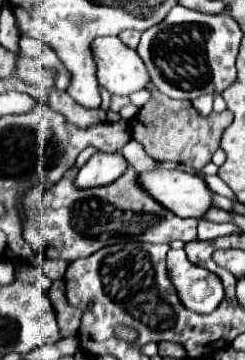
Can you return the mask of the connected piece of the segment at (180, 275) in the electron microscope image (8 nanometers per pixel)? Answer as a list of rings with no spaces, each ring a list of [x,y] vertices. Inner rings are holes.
[[[169,250],[167,270],[169,280],[187,310],[197,314],[211,314],[221,304],[225,296],[221,278],[207,268],[189,262],[185,250]]]

